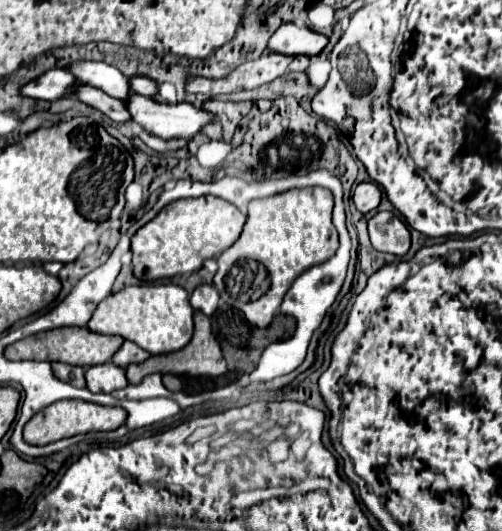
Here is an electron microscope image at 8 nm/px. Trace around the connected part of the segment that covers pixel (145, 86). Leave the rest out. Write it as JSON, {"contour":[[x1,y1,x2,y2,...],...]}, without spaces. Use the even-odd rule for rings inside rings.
{"contour":[[146,76,130,78,130,84,132,84,132,90,136,94,144,94,148,98,154,98,160,92,160,84,156,80,152,80,152,78,146,78]]}

